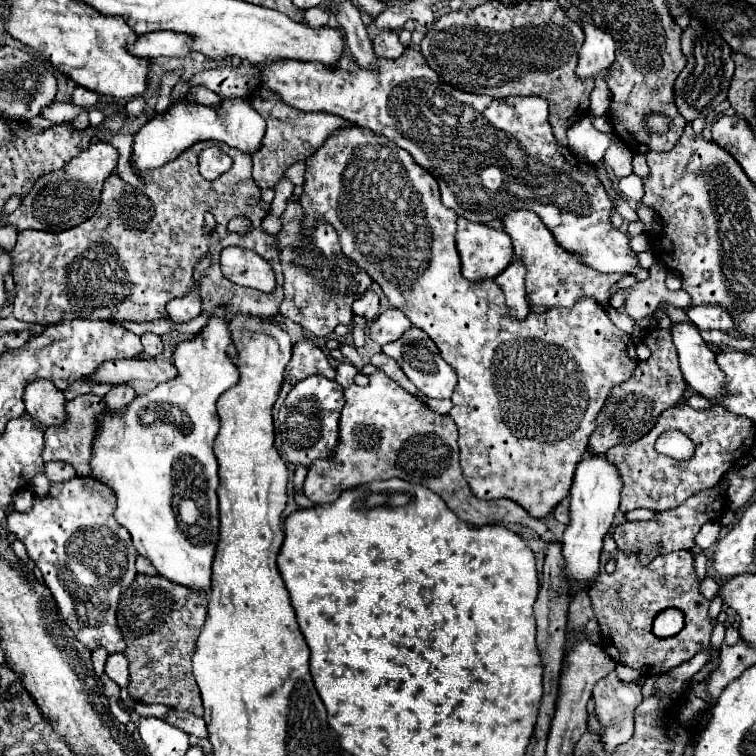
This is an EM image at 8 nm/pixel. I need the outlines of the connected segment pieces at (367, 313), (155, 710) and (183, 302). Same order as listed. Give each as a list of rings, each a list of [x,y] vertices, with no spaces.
[[[368,290],[364,296],[360,296],[358,300],[354,300],[352,314],[354,316],[364,316],[366,320],[374,320],[378,316],[378,308],[380,308],[378,294],[372,292],[372,290]]]
[[[137,702],[134,710],[142,717],[155,717],[163,719],[171,708],[164,706],[163,704],[142,704],[142,702]]]
[[[192,290],[192,292],[188,292],[182,298],[170,300],[170,304],[166,306],[166,310],[168,310],[168,314],[170,314],[170,318],[174,322],[188,322],[188,320],[196,318],[202,312],[200,304],[202,304],[202,300],[200,300],[198,290]]]

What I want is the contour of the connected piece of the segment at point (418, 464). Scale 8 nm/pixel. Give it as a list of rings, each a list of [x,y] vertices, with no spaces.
[[[382,370],[370,376],[368,386],[360,388],[352,384],[346,388],[344,400],[346,404],[338,426],[338,448],[334,448],[326,460],[314,460],[308,468],[304,494],[314,504],[334,502],[344,490],[360,484],[400,478],[430,488],[468,524],[484,526],[498,522],[498,502],[478,500],[462,476],[458,464],[458,430],[448,416],[432,412],[420,398],[400,388]]]

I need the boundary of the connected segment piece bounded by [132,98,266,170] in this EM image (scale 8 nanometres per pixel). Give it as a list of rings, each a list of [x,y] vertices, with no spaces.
[[[242,98],[234,102],[224,102],[220,110],[212,110],[202,104],[182,100],[182,102],[174,102],[168,108],[168,112],[156,114],[134,134],[134,146],[132,146],[134,162],[138,170],[160,168],[166,162],[174,160],[174,156],[178,156],[182,150],[190,148],[194,142],[200,142],[200,140],[218,140],[240,152],[254,154],[262,146],[264,130],[266,130],[264,118],[258,116],[258,112],[254,112],[250,104]]]

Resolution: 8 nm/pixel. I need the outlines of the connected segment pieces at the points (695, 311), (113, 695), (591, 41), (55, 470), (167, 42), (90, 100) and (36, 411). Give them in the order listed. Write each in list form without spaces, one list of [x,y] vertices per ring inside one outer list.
[[[692,306],[686,310],[690,322],[698,330],[730,330],[734,328],[734,320],[730,320],[730,314],[724,308],[718,306]]]
[[[102,676],[102,684],[104,684],[104,696],[112,702],[120,702],[120,686],[112,682],[108,676]]]
[[[582,16],[582,30],[586,38],[578,54],[576,74],[580,78],[594,78],[598,72],[602,72],[614,62],[616,44],[604,30],[592,24],[590,16]]]
[[[46,462],[44,464],[44,474],[50,482],[66,482],[76,476],[74,466],[66,462]]]
[[[150,32],[144,38],[138,38],[134,44],[128,44],[128,52],[138,58],[158,58],[158,56],[186,56],[190,52],[190,36],[174,32]]]
[[[76,86],[72,100],[74,100],[74,104],[78,104],[78,106],[92,108],[92,106],[96,106],[96,104],[98,104],[100,96],[98,96],[96,92],[90,92],[90,90],[86,90],[86,88],[78,88],[78,86]]]
[[[34,380],[26,386],[24,404],[30,418],[34,418],[42,428],[62,426],[66,422],[66,398],[64,392],[54,388],[50,380]]]

